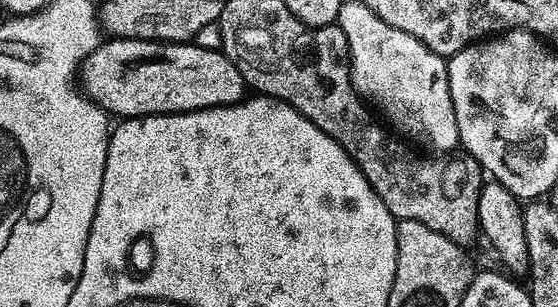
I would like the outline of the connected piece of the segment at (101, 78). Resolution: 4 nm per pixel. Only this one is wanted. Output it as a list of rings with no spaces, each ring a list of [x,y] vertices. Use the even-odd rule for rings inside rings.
[[[107,37],[101,45],[95,48],[84,63],[84,78],[86,74],[86,86],[84,82],[85,93],[93,99],[98,106],[103,106],[107,114],[117,116],[119,119],[124,118],[143,118],[144,116],[152,116],[153,114],[183,114],[184,112],[192,112],[193,110],[207,110],[213,106],[231,106],[237,102],[243,101],[247,97],[248,87],[244,76],[236,68],[236,64],[232,64],[232,60],[227,54],[223,54],[221,49],[209,50],[195,45],[193,41],[188,42],[153,42],[152,40],[140,40],[139,38],[116,38]]]

